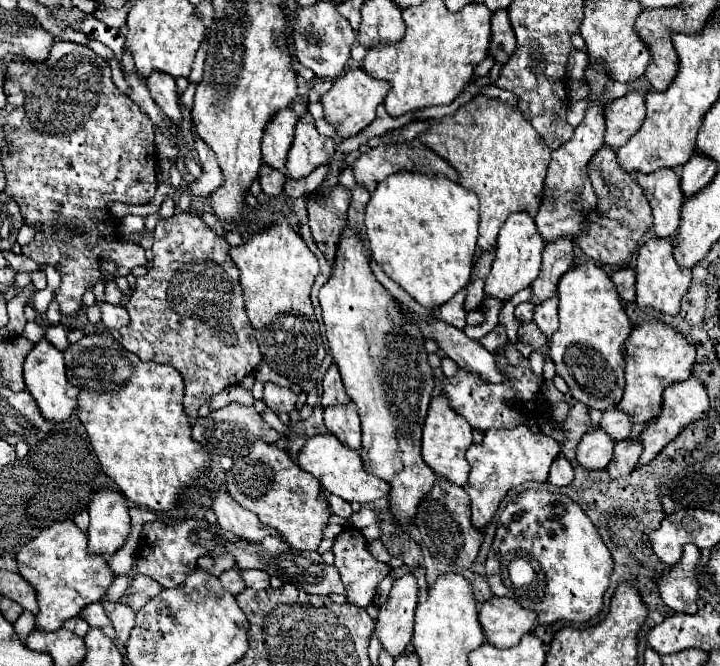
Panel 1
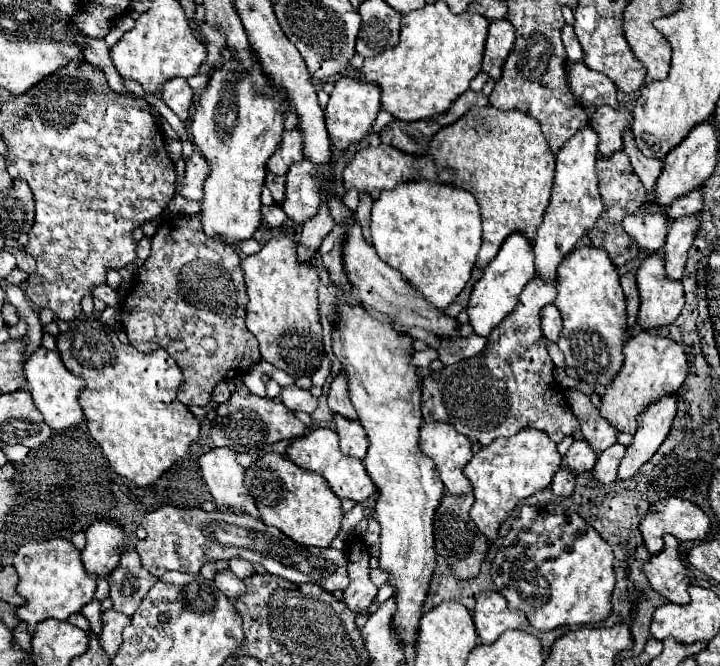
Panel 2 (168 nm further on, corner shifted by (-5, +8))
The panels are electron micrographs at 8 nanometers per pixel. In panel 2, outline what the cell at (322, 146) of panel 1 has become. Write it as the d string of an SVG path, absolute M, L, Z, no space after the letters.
M304 160L292 166L292 170L286 174L286 198L282 202L282 210L296 224L304 224L312 216L316 216L316 210L322 202L322 192L312 172L316 172L316 168L312 168L310 162Z

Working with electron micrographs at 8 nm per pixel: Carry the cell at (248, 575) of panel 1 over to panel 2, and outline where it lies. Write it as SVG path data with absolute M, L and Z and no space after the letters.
M234 556L234 558L230 558L230 560L228 560L228 564L230 564L230 570L232 570L232 572L234 572L238 578L242 578L242 580L254 574L252 564L250 564L248 560L244 560L244 558Z

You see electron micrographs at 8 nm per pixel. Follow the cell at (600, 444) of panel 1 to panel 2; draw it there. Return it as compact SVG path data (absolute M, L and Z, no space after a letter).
M574 440L574 444L568 448L568 452L564 456L566 456L566 460L562 458L562 466L566 466L574 474L592 470L592 466L598 458L584 440Z

